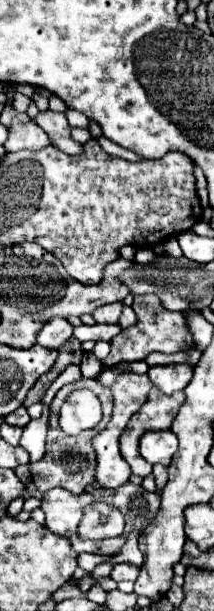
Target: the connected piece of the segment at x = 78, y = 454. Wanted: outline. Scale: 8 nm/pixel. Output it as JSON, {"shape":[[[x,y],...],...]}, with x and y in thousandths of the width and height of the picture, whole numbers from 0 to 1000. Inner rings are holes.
{"shape":[[[444,619],[421,620],[416,628],[402,630],[322,630],[322,633],[294,633],[248,660],[238,660],[238,679],[229,679],[229,712],[220,712],[220,738],[201,745],[192,755],[173,758],[136,758],[145,764],[145,784],[154,791],[182,797],[182,804],[229,804],[248,797],[294,797],[294,800],[322,800],[322,804],[350,804],[350,807],[379,807],[416,791],[444,787],[444,741],[425,738],[425,712],[444,712],[444,705],[388,705],[379,712],[360,715],[322,715],[313,709],[294,709],[294,702],[276,699],[276,669],[285,669],[285,660],[304,656],[313,643],[341,640],[341,637],[416,635],[425,637],[472,656],[481,663],[481,686],[472,686],[472,699],[481,692],[500,692],[519,686],[519,669],[528,669],[528,653],[519,653],[519,640],[500,633],[481,633],[472,627]],[[238,722],[266,722],[257,728],[238,728]]]}

